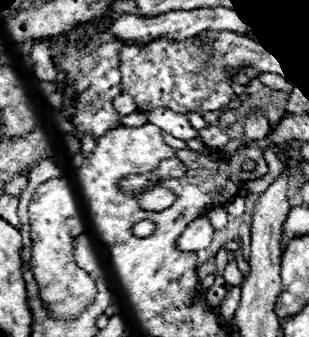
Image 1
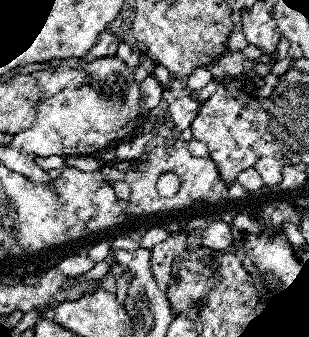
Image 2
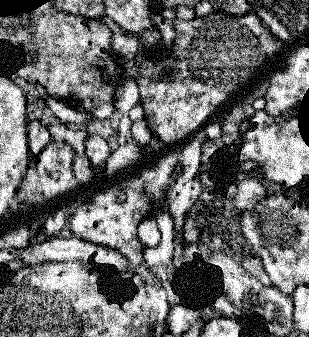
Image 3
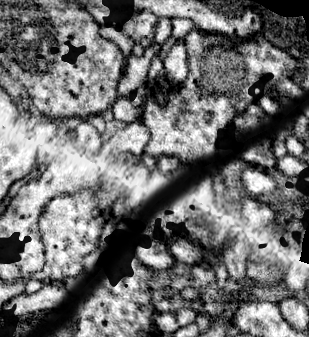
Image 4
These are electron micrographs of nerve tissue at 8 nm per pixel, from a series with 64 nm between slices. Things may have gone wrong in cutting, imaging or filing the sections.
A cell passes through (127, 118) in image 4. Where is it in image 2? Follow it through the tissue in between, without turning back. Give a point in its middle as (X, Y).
(200, 78)

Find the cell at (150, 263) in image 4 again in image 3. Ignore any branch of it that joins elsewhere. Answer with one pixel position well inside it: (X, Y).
(149, 234)

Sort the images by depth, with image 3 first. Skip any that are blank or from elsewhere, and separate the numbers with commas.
3, 2, 4, 1

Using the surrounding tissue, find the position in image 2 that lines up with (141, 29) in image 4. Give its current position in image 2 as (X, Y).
(264, 40)

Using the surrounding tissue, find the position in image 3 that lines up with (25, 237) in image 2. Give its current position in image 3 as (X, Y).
(85, 302)

